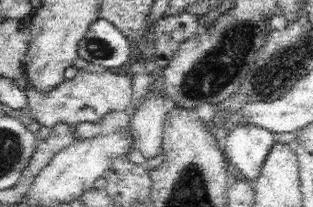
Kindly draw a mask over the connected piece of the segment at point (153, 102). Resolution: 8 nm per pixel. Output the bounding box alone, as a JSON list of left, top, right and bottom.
[129,92,174,162]

